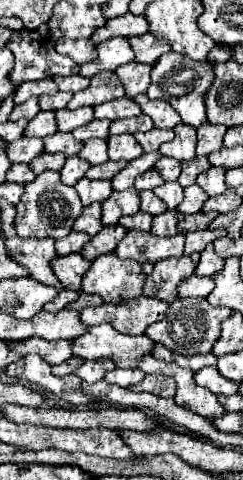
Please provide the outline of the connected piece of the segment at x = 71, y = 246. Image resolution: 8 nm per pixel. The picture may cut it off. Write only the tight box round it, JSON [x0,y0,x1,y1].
[56,232,90,256]

